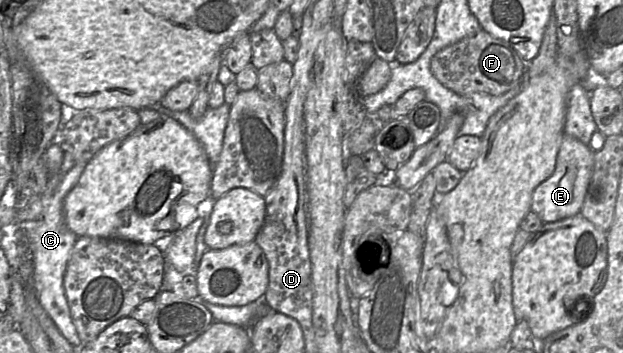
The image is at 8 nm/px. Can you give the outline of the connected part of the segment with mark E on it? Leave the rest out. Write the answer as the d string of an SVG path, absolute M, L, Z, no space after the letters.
M564 133L553 174L539 184L532 195L531 211L536 213L543 223L552 223L580 214L592 176L593 154L591 146Z

